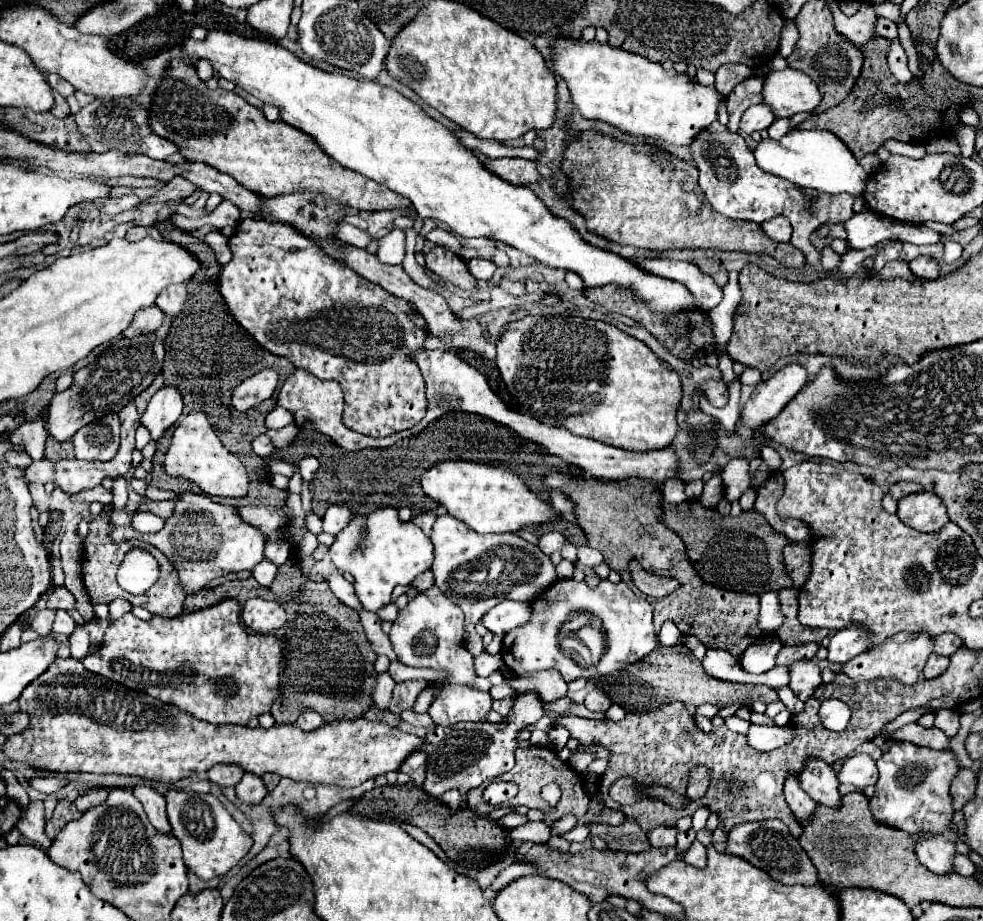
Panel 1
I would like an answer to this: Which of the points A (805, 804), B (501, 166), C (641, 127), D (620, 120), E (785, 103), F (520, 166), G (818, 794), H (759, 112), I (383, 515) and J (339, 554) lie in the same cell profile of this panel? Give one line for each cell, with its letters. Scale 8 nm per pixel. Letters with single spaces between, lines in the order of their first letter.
A
B F
C D
E
G
H
I J

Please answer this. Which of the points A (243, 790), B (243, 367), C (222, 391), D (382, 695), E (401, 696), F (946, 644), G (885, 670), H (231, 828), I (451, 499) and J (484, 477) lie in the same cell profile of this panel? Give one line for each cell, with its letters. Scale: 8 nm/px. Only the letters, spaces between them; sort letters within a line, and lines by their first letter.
A
B C
D
E
F
G
H
I J

